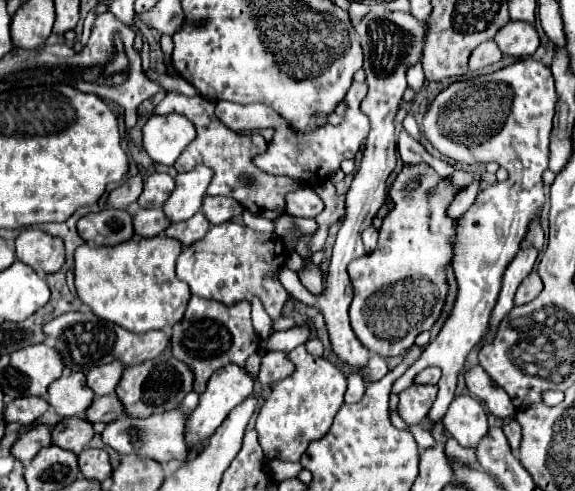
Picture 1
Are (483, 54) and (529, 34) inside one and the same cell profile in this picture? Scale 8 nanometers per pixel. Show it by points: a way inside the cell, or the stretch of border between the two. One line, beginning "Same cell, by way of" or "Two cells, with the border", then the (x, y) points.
Two cells, with the border (494, 40), (497, 43), (497, 46), (499, 46), (499, 50), (501, 50), (501, 52), (504, 55)

